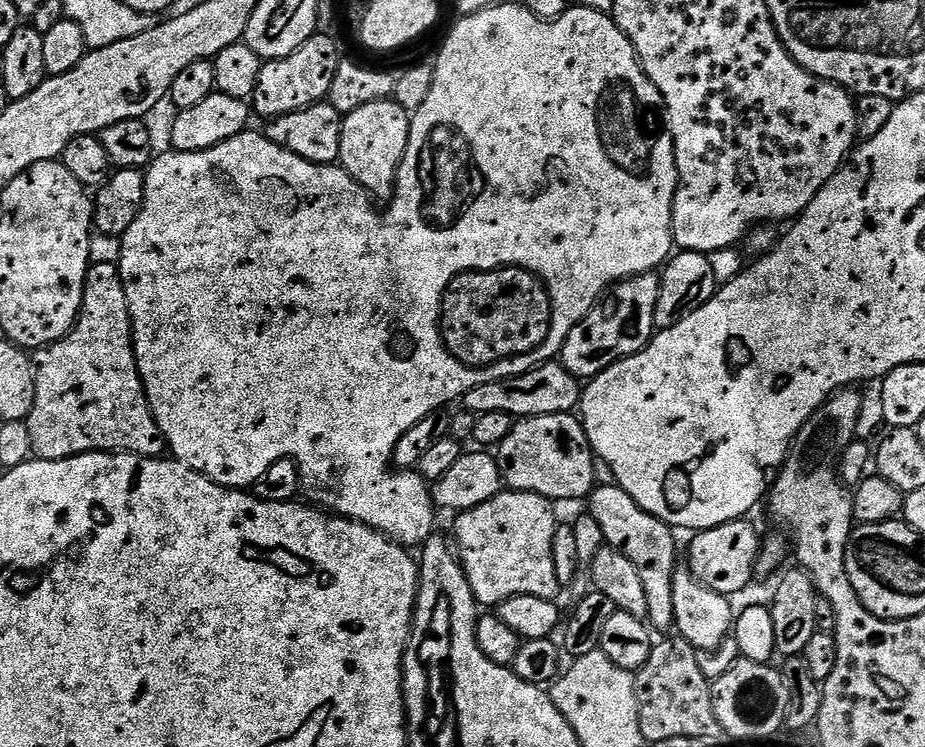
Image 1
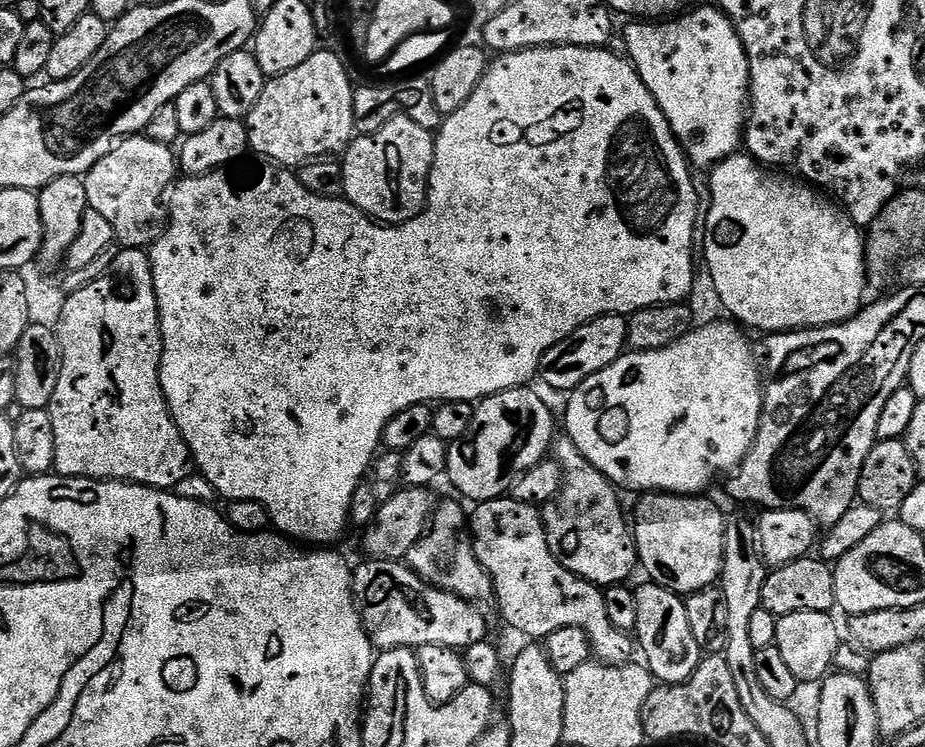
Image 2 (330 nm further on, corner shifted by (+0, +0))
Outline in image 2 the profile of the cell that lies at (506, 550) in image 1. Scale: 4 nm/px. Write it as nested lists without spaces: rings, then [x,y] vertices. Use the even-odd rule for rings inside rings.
[[[501,498],[477,503],[473,508],[476,509],[470,512],[472,545],[492,580],[494,600],[500,603],[500,612],[514,631],[528,636],[524,638],[529,641],[540,642],[554,634],[554,630],[578,626],[592,638],[592,655],[599,663],[618,666],[633,659],[633,637],[606,618],[603,591],[566,570],[554,558],[541,513],[533,505]]]

